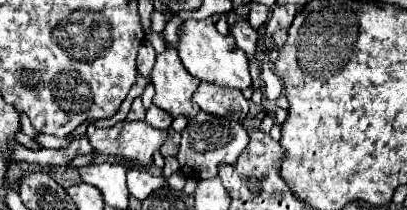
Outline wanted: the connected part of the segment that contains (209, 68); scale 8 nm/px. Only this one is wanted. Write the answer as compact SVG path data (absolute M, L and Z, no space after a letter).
M187 19L179 31L177 51L185 69L201 81L213 81L217 85L229 85L241 91L251 85L245 53L237 47L231 35L221 35L211 19Z

